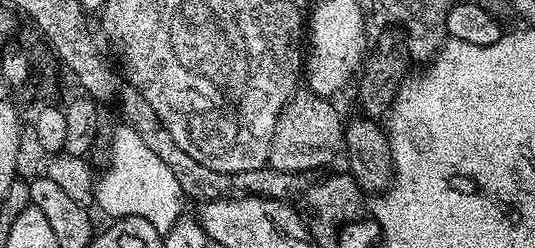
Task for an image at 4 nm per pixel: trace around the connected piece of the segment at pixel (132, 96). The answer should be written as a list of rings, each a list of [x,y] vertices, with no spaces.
[[[128,83],[122,85],[120,120],[129,125],[131,131],[138,133],[139,139],[143,139],[143,143],[154,155],[159,155],[159,159],[163,159],[163,163],[167,163],[171,175],[175,175],[175,179],[179,179],[179,187],[186,198],[194,197],[197,203],[204,203],[218,201],[221,197],[248,195],[270,197],[276,201],[289,203],[294,200],[292,197],[297,199],[302,194],[309,192],[311,181],[304,173],[288,173],[268,167],[262,167],[255,171],[224,173],[223,171],[211,171],[211,167],[203,167],[203,163],[199,163],[199,159],[191,159],[191,155],[187,155],[187,151],[183,151],[183,147],[179,147],[179,143],[175,143],[171,131],[167,131],[167,127],[163,127],[159,115],[155,115],[155,111],[151,111],[151,103],[147,103],[147,99],[143,99],[140,91]]]

